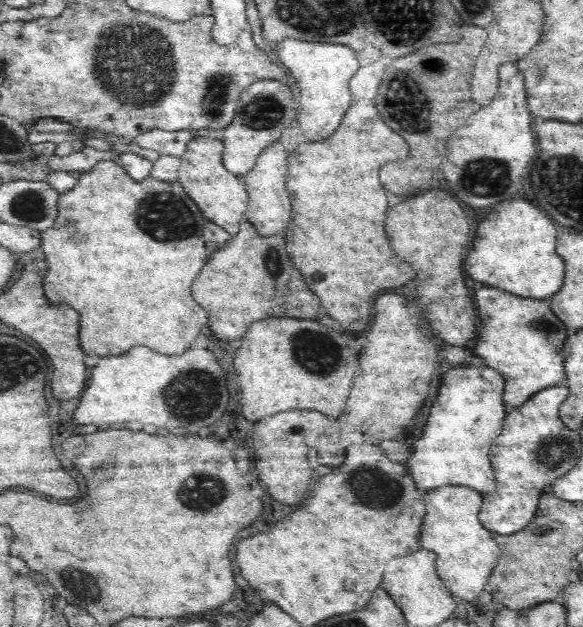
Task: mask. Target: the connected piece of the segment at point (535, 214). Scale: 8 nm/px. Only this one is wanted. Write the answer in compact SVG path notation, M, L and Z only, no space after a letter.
M502 201L492 207L488 217L478 225L472 251L466 255L464 269L474 281L486 283L490 287L506 289L514 295L532 299L546 299L560 291L564 285L564 261L556 253L556 227L550 217L546 217L538 207L528 201Z

